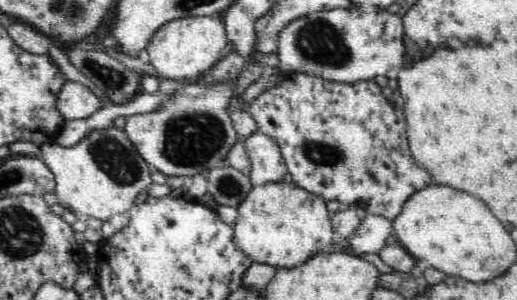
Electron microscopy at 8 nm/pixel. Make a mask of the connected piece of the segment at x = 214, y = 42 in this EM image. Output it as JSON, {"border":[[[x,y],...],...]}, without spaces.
{"border":[[[184,17],[168,21],[152,35],[146,51],[158,75],[173,80],[197,80],[220,61],[220,52],[228,45],[224,22],[214,17]]]}

